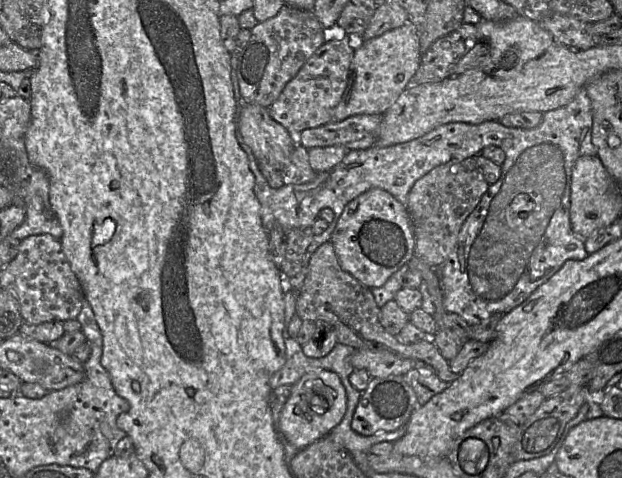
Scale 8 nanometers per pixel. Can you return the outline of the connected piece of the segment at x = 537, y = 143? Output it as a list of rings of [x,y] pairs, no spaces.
[[[586,85],[567,105],[543,113],[541,123],[532,129],[506,127],[496,120],[480,124],[452,122],[439,126],[425,135],[388,147],[372,146],[365,150],[350,150],[343,160],[332,169],[317,173],[316,178],[304,184],[284,184],[280,188],[270,185],[257,194],[261,204],[262,223],[266,231],[280,228],[285,234],[294,228],[312,228],[323,208],[333,209],[335,216],[321,235],[314,235],[303,260],[303,271],[293,278],[284,279],[284,294],[289,290],[299,291],[313,253],[324,243],[331,241],[332,234],[348,203],[362,193],[380,188],[388,191],[407,207],[408,195],[414,183],[435,167],[451,160],[463,162],[481,153],[488,146],[498,146],[506,154],[501,165],[502,173],[497,182],[490,184],[486,193],[463,223],[457,242],[446,261],[440,267],[444,308],[449,313],[460,315],[470,326],[487,320],[495,313],[506,314],[522,304],[540,285],[552,277],[568,260],[583,260],[588,257],[584,240],[571,227],[571,182],[575,162],[582,156],[596,156],[597,148],[592,143],[592,104]]]

